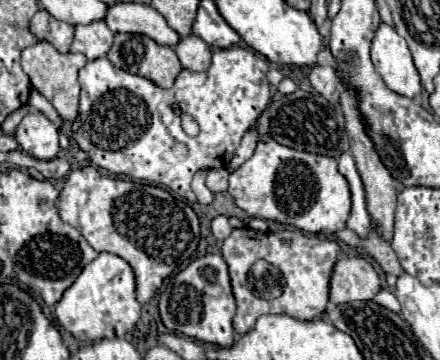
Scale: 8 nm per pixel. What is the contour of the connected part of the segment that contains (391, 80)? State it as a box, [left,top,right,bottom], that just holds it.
[370,24,422,98]

